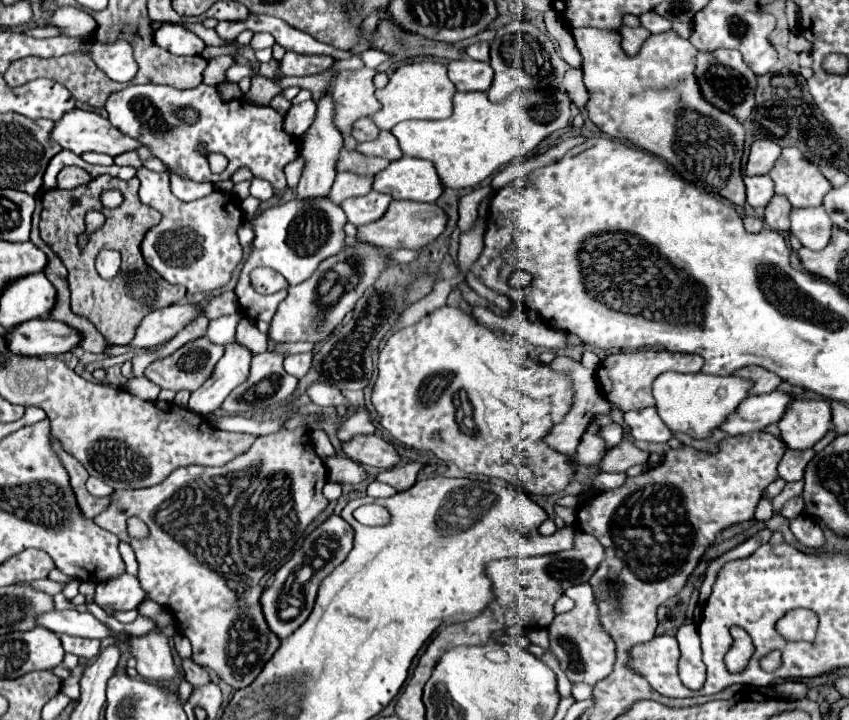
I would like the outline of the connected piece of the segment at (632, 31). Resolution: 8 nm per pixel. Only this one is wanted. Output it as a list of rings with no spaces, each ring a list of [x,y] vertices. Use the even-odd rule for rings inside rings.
[[[624,26],[624,28],[620,30],[620,34],[622,34],[622,48],[624,48],[624,52],[630,54],[630,56],[634,56],[634,54],[640,50],[642,42],[650,36],[650,32],[648,32],[646,28],[642,28],[642,26],[638,26],[638,28],[628,28],[628,26]]]

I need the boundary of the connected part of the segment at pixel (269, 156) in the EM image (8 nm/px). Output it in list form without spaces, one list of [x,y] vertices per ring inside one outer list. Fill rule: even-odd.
[[[200,84],[192,90],[176,90],[168,86],[128,86],[106,102],[108,120],[126,136],[146,146],[154,158],[166,164],[168,172],[194,182],[222,182],[230,180],[240,168],[248,168],[254,178],[268,180],[276,194],[286,190],[284,166],[300,156],[298,138],[288,134],[282,126],[284,118],[270,106],[250,104],[246,100],[222,102],[216,88]],[[192,108],[198,116],[196,122],[188,122],[178,112]],[[218,152],[228,158],[228,168],[222,174],[212,174],[208,166],[208,154]]]

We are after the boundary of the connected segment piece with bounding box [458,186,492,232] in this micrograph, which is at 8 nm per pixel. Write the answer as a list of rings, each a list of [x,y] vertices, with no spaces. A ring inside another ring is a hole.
[[[490,186],[486,188],[478,188],[470,194],[466,194],[462,200],[460,200],[460,220],[458,220],[458,228],[460,232],[468,232],[474,228],[476,220],[478,220],[478,204],[484,196],[488,196],[492,192]]]

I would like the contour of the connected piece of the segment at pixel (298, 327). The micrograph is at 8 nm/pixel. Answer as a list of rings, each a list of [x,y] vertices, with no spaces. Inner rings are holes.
[[[358,244],[358,248],[342,250],[340,254],[326,258],[308,280],[288,288],[286,300],[278,306],[270,322],[268,338],[272,342],[314,342],[314,344],[326,340],[330,332],[342,322],[342,318],[354,308],[362,292],[370,284],[374,284],[378,272],[386,268],[386,260],[380,258],[380,252],[382,250],[370,244]]]

